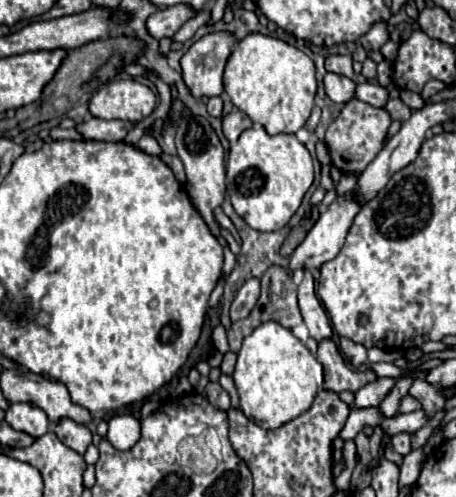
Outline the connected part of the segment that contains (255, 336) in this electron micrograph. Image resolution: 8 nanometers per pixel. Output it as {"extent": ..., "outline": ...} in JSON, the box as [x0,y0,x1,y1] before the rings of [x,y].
{"extent":[232,322,322,430],"outline":[[[264,322],[244,338],[232,378],[240,396],[240,408],[248,420],[260,428],[272,430],[294,420],[312,406],[322,386],[322,366],[288,328],[278,322]]]}

